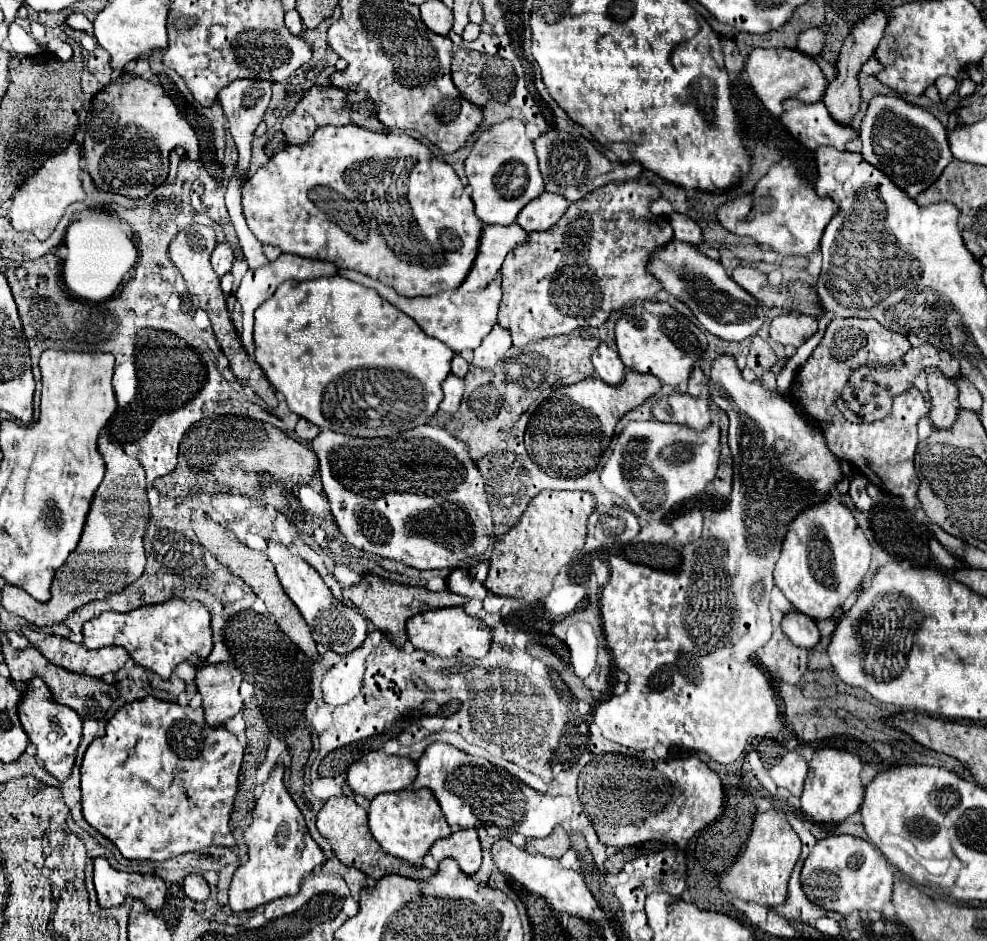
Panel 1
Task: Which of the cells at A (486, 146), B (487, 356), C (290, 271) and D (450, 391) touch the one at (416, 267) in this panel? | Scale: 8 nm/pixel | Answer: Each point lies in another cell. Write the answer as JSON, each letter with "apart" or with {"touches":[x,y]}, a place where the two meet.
{"A":{"touches":[474,211]},"B":"apart","C":{"touches":[313,258]},"D":"apart"}

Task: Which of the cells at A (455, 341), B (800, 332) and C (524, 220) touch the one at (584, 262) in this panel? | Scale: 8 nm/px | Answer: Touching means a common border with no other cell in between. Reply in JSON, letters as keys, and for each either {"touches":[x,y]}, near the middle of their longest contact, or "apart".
{"A":{"touches":[502,276]},"B":"apart","C":{"touches":[550,226]}}

